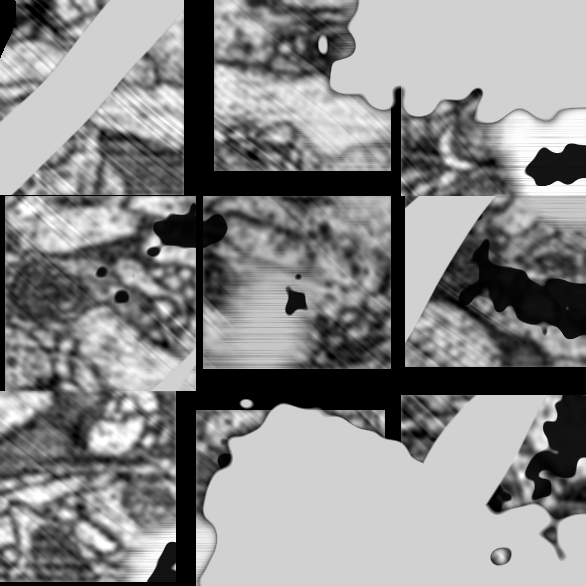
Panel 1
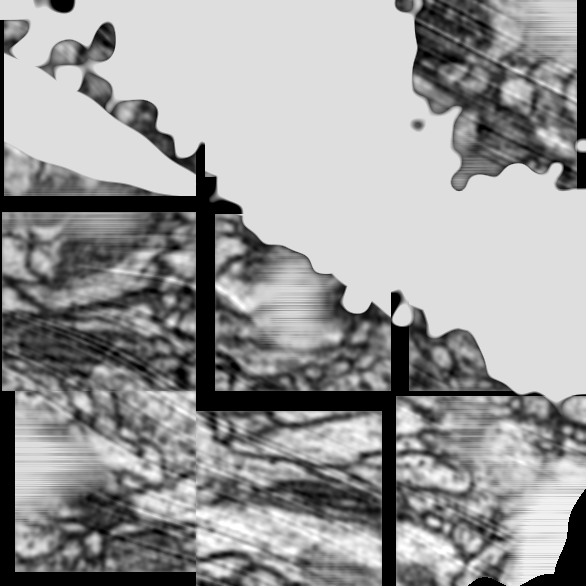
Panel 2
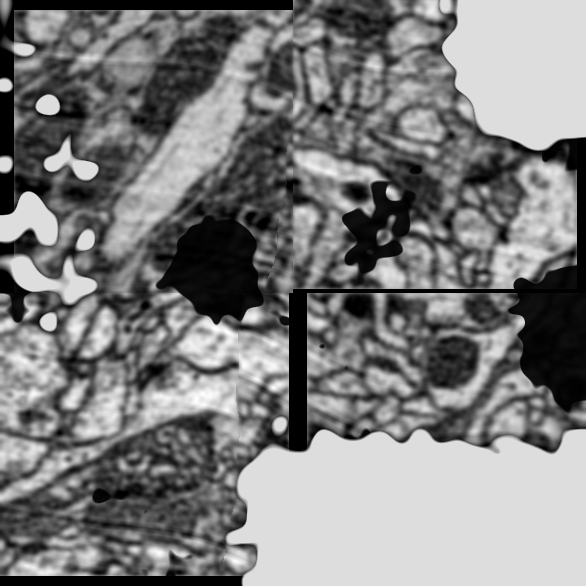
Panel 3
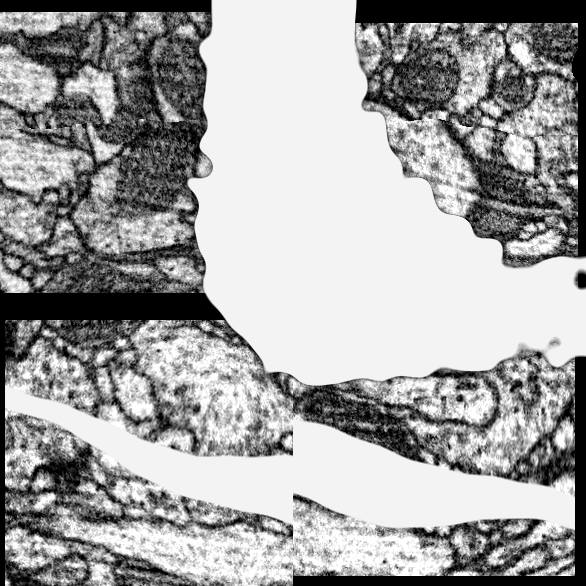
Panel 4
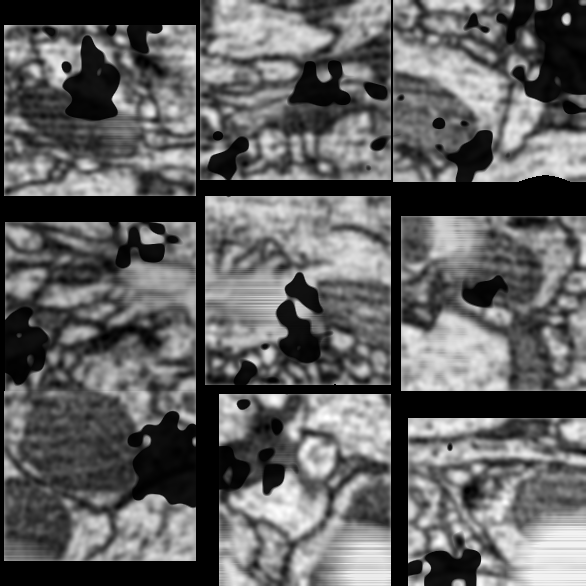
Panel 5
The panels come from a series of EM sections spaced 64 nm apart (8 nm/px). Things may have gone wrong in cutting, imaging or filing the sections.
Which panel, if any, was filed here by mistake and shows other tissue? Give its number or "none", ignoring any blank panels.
3

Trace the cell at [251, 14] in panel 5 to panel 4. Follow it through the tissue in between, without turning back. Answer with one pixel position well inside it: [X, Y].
[26, 163]

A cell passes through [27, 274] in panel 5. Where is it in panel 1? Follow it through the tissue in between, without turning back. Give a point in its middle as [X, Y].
[170, 205]

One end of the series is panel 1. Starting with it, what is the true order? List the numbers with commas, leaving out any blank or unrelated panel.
1, 4, 2, 5

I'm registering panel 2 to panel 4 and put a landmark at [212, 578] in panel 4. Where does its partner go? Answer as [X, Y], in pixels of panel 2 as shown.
[180, 523]

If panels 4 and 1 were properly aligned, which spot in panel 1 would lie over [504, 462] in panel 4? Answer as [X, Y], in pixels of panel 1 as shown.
[333, 307]

